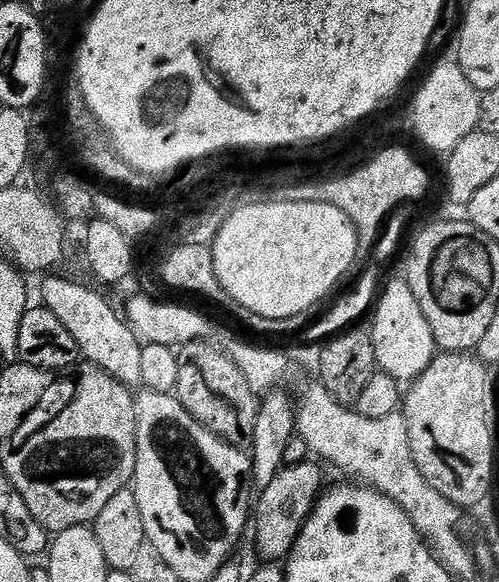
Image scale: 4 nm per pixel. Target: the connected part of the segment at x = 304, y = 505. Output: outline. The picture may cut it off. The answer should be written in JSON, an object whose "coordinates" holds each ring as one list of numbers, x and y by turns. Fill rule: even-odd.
{"coordinates":[[316,461,299,463,293,467,284,467,270,482,268,488,259,492,254,503,254,531,256,527,256,551,263,562,276,565,287,560,288,554,296,544,301,529,306,525,317,499,325,490,321,464]]}

